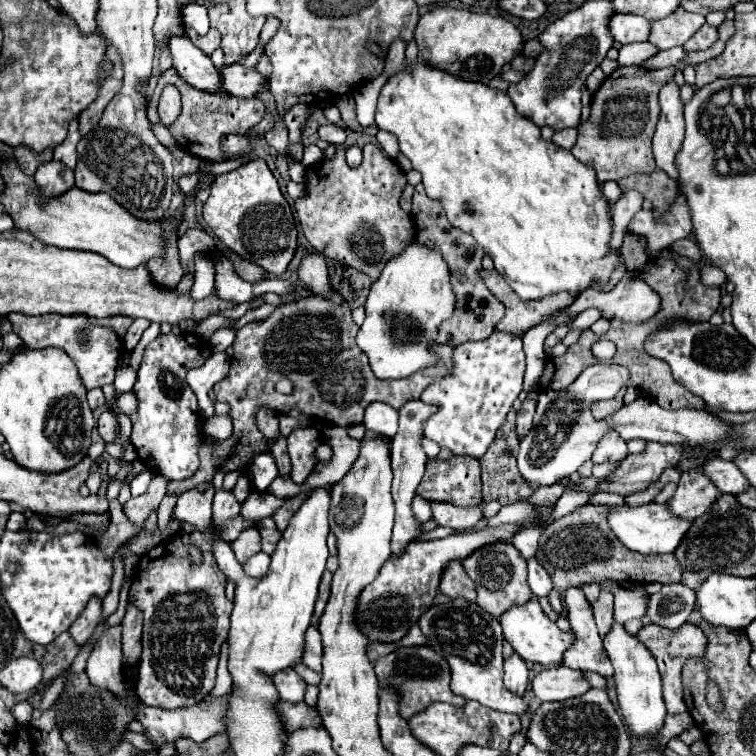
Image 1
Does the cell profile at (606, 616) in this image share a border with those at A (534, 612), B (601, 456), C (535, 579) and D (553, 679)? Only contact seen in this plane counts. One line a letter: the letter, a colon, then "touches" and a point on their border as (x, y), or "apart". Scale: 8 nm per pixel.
A: apart
B: apart
C: apart
D: apart

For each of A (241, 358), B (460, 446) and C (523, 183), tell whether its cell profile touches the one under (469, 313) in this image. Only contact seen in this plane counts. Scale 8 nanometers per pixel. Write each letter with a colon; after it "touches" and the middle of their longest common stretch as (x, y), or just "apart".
A: touches (446, 344)
B: touches (477, 339)
C: touches (450, 221)

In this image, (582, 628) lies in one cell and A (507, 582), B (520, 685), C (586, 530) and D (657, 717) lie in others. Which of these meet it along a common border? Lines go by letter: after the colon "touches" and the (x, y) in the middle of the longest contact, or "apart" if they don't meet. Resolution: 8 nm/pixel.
A: apart
B: apart
C: touches (571, 586)
D: touches (608, 656)

